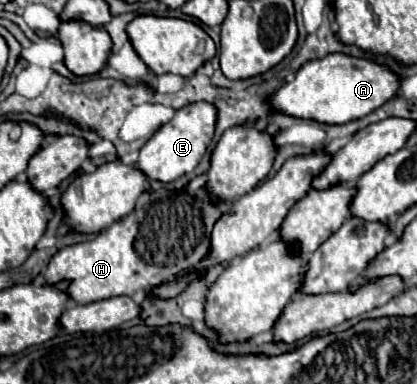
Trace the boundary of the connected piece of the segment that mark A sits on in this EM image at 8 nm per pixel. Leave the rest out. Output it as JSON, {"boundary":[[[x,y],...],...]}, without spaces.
{"boundary":[[[333,53],[325,59],[313,59],[305,63],[291,83],[285,83],[273,97],[271,105],[287,115],[301,119],[315,119],[327,125],[341,125],[353,119],[361,119],[383,103],[393,99],[401,87],[401,77],[387,65],[381,65],[367,57],[353,57],[345,53]]]}

